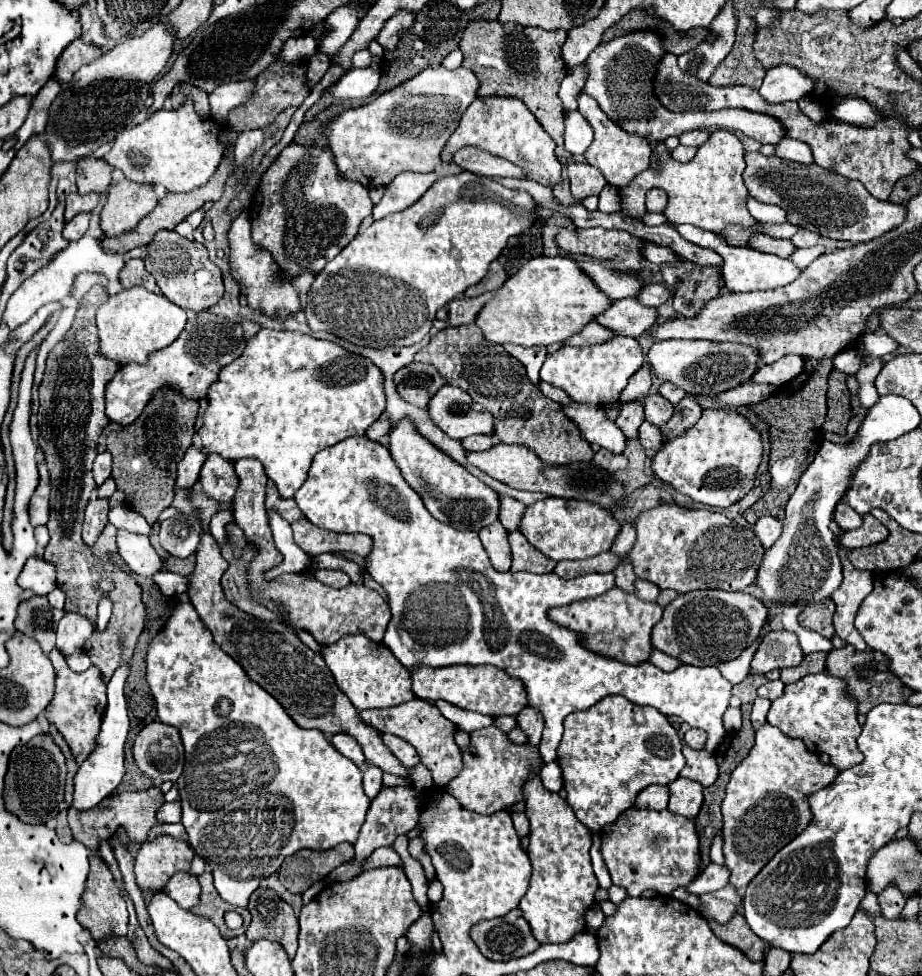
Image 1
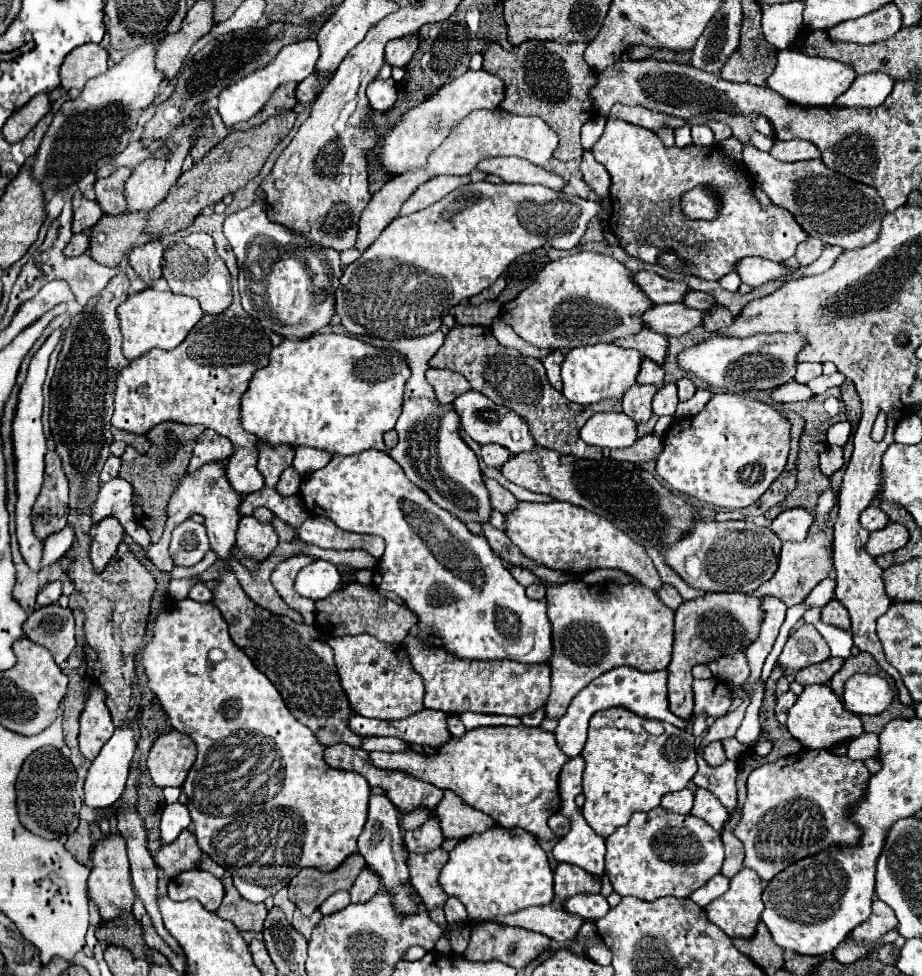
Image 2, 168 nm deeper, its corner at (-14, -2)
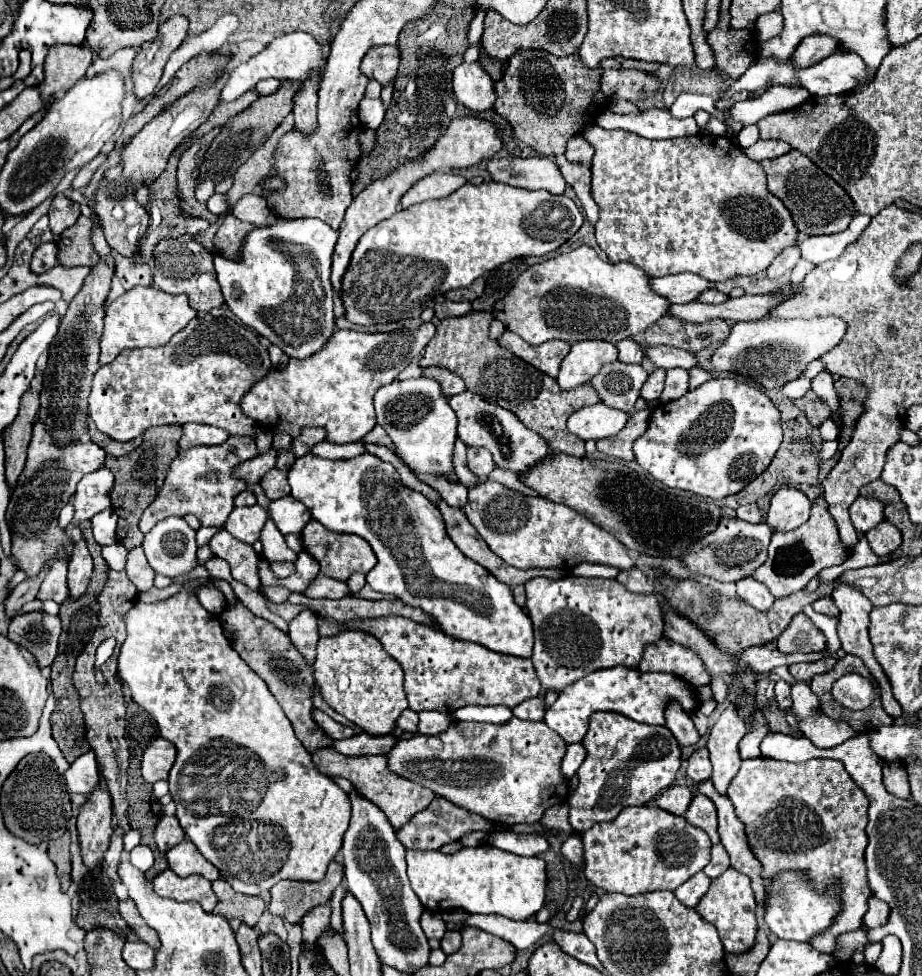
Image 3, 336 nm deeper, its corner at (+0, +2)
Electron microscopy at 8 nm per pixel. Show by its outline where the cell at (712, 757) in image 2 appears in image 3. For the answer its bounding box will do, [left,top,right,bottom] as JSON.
[688,747,712,783]

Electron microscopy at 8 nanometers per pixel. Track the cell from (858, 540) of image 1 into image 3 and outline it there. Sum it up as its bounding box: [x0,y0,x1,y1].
[866,521,902,555]

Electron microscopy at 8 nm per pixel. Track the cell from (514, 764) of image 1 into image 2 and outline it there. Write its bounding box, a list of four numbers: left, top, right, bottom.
[368,727,568,841]

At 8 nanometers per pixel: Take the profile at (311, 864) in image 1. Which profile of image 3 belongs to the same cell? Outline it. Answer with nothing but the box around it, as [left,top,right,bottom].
[268,861,344,925]

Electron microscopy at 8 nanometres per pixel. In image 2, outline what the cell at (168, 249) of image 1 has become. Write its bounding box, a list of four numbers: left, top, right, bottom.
[162,233,232,315]

